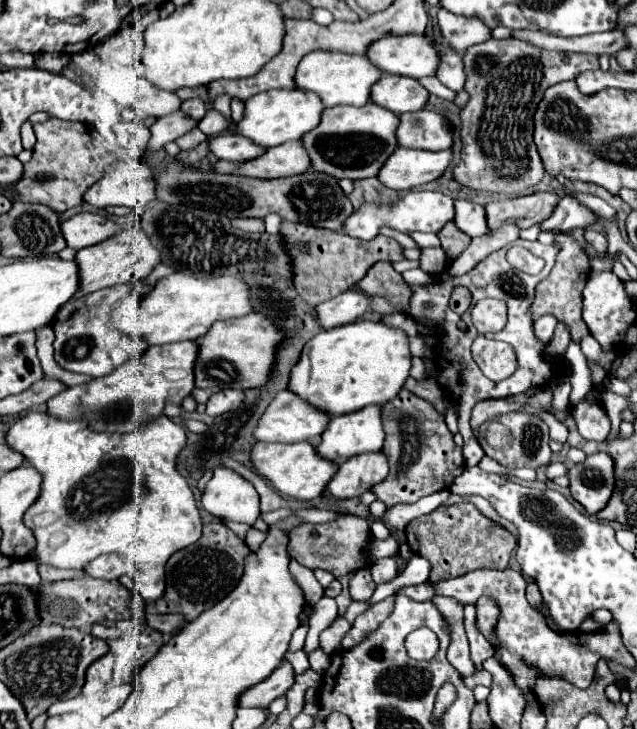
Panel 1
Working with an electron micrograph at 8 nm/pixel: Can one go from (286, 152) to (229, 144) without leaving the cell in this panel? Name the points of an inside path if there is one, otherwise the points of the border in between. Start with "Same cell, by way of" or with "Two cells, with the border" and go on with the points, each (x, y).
Two cells, with the border (219, 160), (232, 161), (233, 163), (250, 161), (251, 159), (256, 159), (257, 157), (259, 157), (259, 155), (262, 155), (266, 150)

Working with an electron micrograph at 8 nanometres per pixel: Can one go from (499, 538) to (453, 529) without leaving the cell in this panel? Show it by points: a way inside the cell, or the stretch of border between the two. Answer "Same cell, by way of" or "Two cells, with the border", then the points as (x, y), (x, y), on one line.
Same cell, by way of (477, 533)

